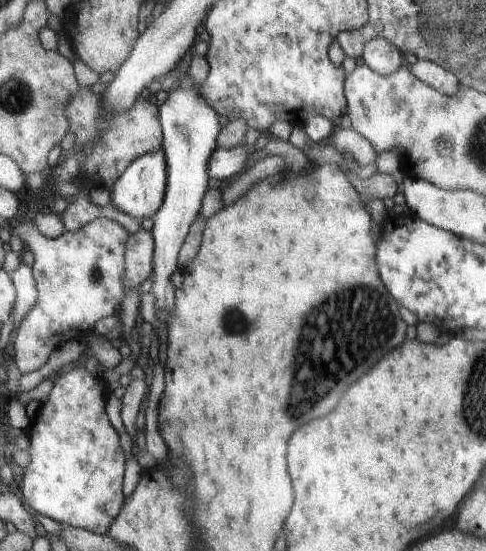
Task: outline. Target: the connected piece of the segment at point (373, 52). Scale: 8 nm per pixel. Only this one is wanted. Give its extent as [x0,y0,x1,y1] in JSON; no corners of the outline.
[361,39,400,75]

